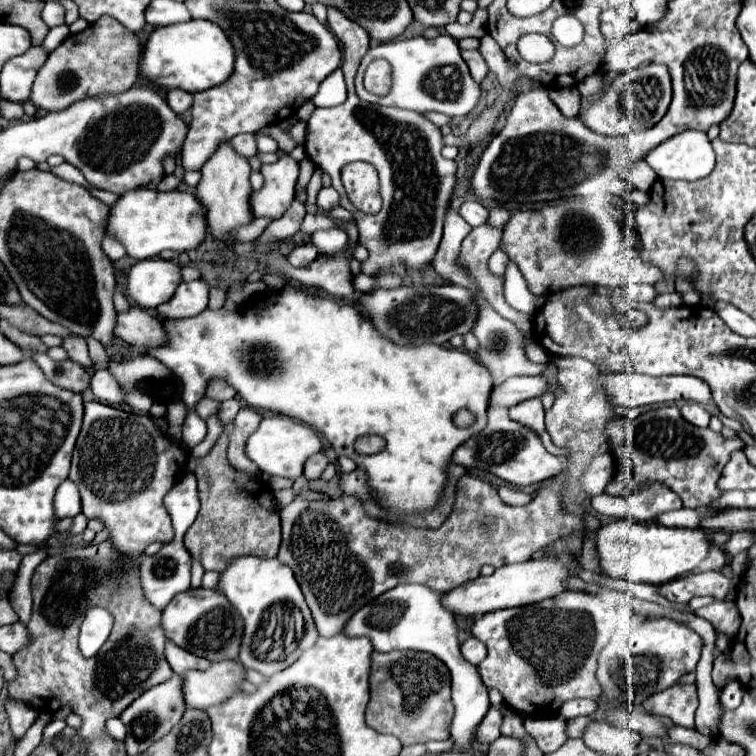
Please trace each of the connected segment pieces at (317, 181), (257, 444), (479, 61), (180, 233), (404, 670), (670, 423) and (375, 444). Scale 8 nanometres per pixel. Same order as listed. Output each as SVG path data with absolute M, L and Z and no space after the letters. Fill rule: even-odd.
M315 168L315 174L311 176L311 180L307 184L307 204L315 204L317 192L321 190L321 174L323 174L323 170Z
M287 416L263 418L259 428L247 440L247 456L259 466L261 472L283 478L299 478L303 474L303 464L309 456L321 452L321 440L315 430L303 422L295 422Z
M461 50L461 56L463 56L463 60L467 62L467 66L469 66L469 70L471 70L471 76L473 76L477 82L481 82L481 80L485 78L485 74L489 72L489 68L487 68L483 56L479 54L479 50Z
M139 188L139 190L129 190L123 196L119 196L117 204L109 210L107 232L125 244L127 254L131 258L145 260L145 258L159 256L163 250L189 252L189 250L195 250L197 246L201 246L207 236L207 216L205 216L203 204L191 192L179 192L179 190L160 192L149 190L149 188Z
M375 652L371 668L371 700L367 706L367 726L381 734L393 734L403 746L445 740L449 736L453 704L451 676L447 666L425 652Z
M677 406L649 410L635 420L615 418L607 424L605 434L609 444L617 446L613 448L613 454L619 464L619 470L607 490L623 490L605 494L625 496L639 484L661 482L683 500L683 508L701 508L717 500L723 494L723 490L717 488L719 472L723 472L729 454L745 446L739 436L725 438L721 432L713 432L711 428L695 428L693 424L687 424ZM625 460L629 460L629 474L627 468L623 468L623 464L627 464Z
M367 435L356 440L354 448L363 455L371 455L381 452L385 448L385 440L379 436Z

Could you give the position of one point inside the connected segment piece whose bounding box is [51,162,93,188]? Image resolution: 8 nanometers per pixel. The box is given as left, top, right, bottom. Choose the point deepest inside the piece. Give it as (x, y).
(68, 171)

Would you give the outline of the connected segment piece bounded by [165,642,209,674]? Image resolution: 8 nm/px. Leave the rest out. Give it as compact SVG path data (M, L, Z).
M167 642L167 646L165 646L165 656L167 656L167 662L169 662L169 666L173 668L175 674L183 674L183 672L189 672L189 670L207 670L209 668L207 660L193 656L187 650L183 650L183 648L179 648L177 644L171 644L171 642Z

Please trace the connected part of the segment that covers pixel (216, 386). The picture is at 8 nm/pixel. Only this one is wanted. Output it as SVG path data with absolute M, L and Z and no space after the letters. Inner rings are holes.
M213 378L213 380L209 380L209 384L207 384L205 396L211 398L211 400L227 400L227 398L233 398L233 396L235 396L235 390L233 390L225 380Z

